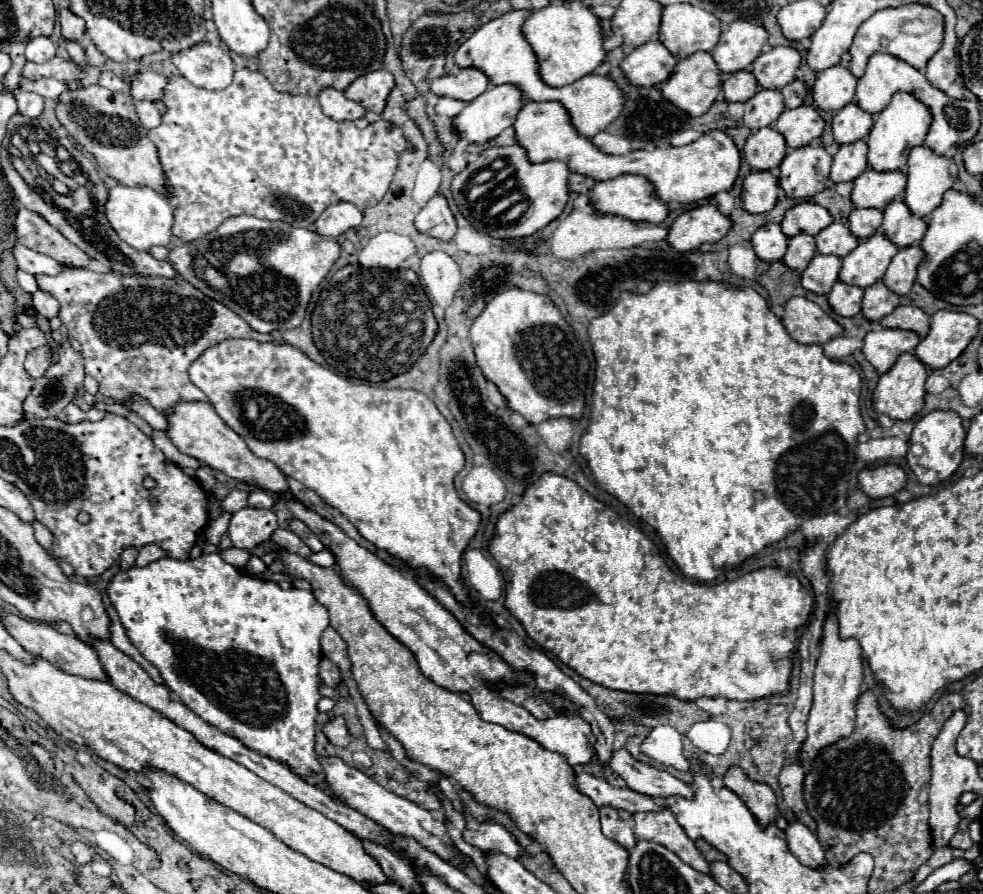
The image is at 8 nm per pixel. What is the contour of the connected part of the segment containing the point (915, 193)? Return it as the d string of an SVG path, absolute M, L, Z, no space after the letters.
M926 146L912 148L910 154L908 154L908 164L906 166L908 166L908 172L906 172L908 174L908 184L906 184L906 190L904 190L904 204L910 208L910 212L914 216L920 216L920 218L930 216L932 210L936 206L940 206L942 194L946 190L950 190L952 184L956 182L958 168L950 158L938 156L932 150L928 150Z

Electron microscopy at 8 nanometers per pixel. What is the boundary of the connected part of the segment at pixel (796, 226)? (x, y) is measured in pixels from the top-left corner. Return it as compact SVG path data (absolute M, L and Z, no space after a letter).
M800 202L796 206L792 206L786 214L784 220L780 222L782 232L792 238L796 234L810 234L816 236L820 230L824 230L834 218L830 216L830 212L814 202Z

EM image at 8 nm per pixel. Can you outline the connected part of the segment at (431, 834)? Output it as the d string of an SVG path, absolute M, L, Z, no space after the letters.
M320 758L320 764L324 766L324 772L328 774L328 786L332 786L332 790L336 790L336 794L344 794L344 798L348 798L350 808L354 808L360 814L372 818L374 822L378 822L382 828L386 828L392 834L416 840L422 848L440 856L446 862L450 862L452 866L462 866L462 862L472 862L468 856L460 854L460 850L454 846L450 834L446 832L444 822L436 820L432 816L432 812L428 812L426 808L390 792L388 788L384 788L380 784L376 784L364 772L360 772L354 766L344 764L340 758Z

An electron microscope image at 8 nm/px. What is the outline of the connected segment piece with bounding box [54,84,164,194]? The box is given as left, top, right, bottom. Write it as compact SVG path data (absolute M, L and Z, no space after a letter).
M100 84L74 88L60 94L54 112L70 138L96 158L96 164L104 174L120 184L152 186L152 190L164 194L164 170L160 166L156 146L150 142L146 134L148 130L140 124L130 96L112 92Z

